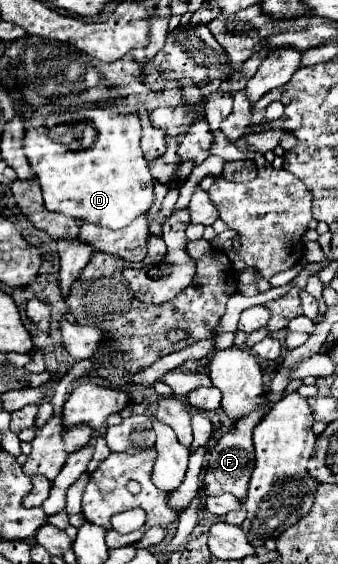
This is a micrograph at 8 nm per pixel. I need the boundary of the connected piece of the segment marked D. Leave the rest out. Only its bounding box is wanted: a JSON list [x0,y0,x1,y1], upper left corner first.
[23,106,155,230]

